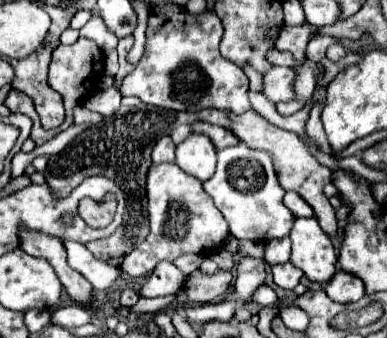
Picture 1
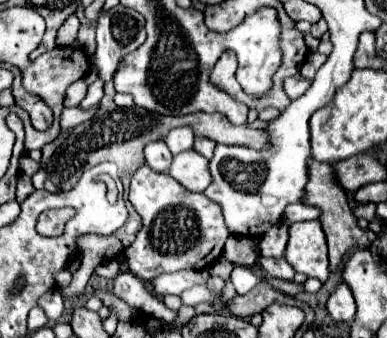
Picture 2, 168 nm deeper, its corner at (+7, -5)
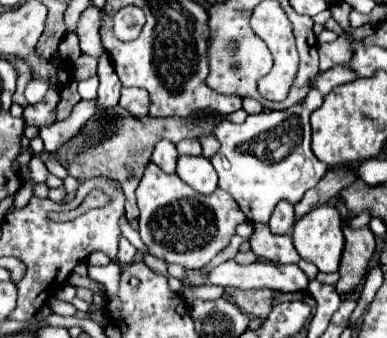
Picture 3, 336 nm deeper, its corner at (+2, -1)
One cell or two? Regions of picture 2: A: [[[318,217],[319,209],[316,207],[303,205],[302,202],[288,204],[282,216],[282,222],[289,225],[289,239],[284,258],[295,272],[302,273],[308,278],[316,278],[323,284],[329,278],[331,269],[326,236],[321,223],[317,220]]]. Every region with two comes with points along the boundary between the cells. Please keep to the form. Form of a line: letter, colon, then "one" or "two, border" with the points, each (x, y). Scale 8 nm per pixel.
A: two, border (316, 220), (302, 220), (289, 225)

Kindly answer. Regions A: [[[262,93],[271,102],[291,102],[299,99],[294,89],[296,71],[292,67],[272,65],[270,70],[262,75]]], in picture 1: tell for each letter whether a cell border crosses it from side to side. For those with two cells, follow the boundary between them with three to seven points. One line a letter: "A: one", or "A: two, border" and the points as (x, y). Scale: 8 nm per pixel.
A: one

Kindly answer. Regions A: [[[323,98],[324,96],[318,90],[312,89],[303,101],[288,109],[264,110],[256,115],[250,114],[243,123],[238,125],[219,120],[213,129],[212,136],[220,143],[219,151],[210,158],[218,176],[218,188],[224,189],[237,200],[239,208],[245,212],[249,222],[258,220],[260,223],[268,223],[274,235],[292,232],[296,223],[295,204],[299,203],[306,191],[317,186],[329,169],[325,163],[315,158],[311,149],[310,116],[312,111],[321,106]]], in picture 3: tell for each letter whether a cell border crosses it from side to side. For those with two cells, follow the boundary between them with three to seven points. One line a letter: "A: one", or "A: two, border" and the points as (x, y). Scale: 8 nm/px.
A: two, border (294, 205), (287, 199), (282, 199), (274, 207), (268, 222)

